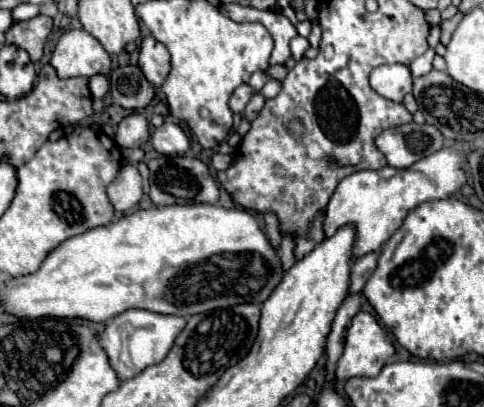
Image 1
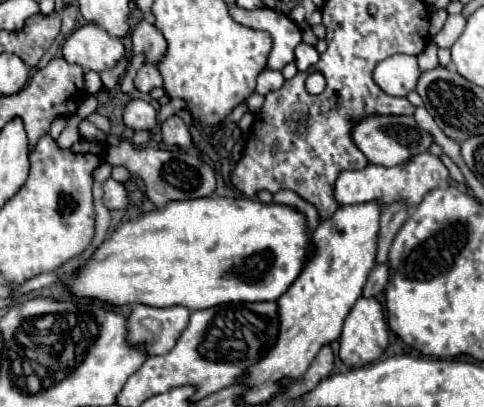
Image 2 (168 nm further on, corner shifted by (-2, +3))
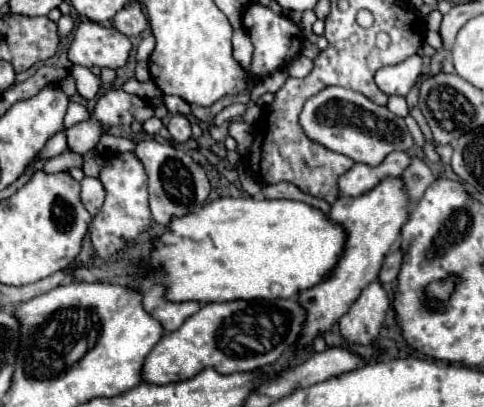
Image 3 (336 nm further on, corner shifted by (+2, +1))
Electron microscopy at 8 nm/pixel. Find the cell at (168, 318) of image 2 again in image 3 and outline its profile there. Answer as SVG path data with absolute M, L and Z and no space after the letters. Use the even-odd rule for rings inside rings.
M148 281L148 285L144 287L144 297L142 297L142 305L146 309L148 315L152 315L156 321L160 321L164 333L172 333L176 331L192 313L196 313L200 309L200 303L170 303L164 299L164 287L158 281Z

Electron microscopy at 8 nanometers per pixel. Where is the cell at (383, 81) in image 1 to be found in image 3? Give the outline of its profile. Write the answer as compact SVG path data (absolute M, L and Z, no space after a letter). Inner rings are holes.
M412 55L396 65L386 65L376 71L374 81L386 95L402 95L406 97L408 91L418 81L418 75L422 73L422 57Z

